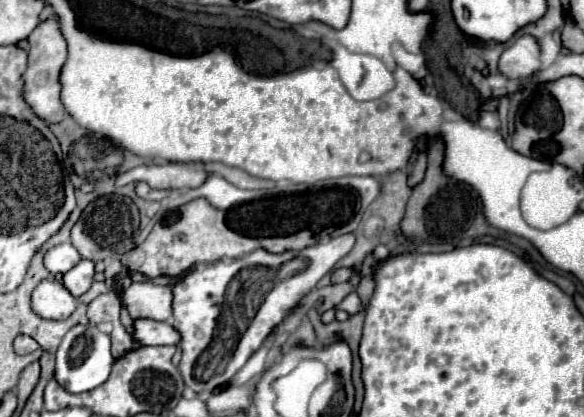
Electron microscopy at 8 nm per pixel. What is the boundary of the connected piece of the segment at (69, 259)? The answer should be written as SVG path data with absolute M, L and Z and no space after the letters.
M59 244L45 254L45 266L51 274L65 274L81 260L81 254L71 244Z

